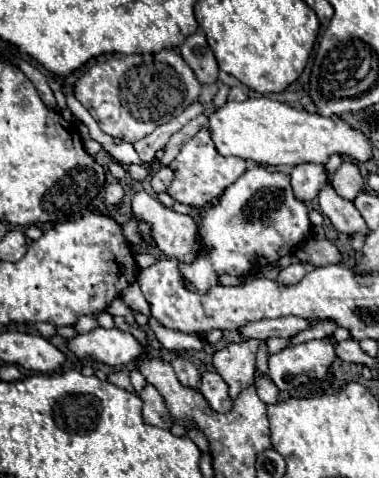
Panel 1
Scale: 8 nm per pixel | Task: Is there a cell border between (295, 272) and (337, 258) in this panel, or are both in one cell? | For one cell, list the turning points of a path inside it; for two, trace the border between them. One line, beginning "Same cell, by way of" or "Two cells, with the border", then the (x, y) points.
Two cells, with the border (301, 262), (309, 262), (310, 264), (313, 264), (315, 268)

